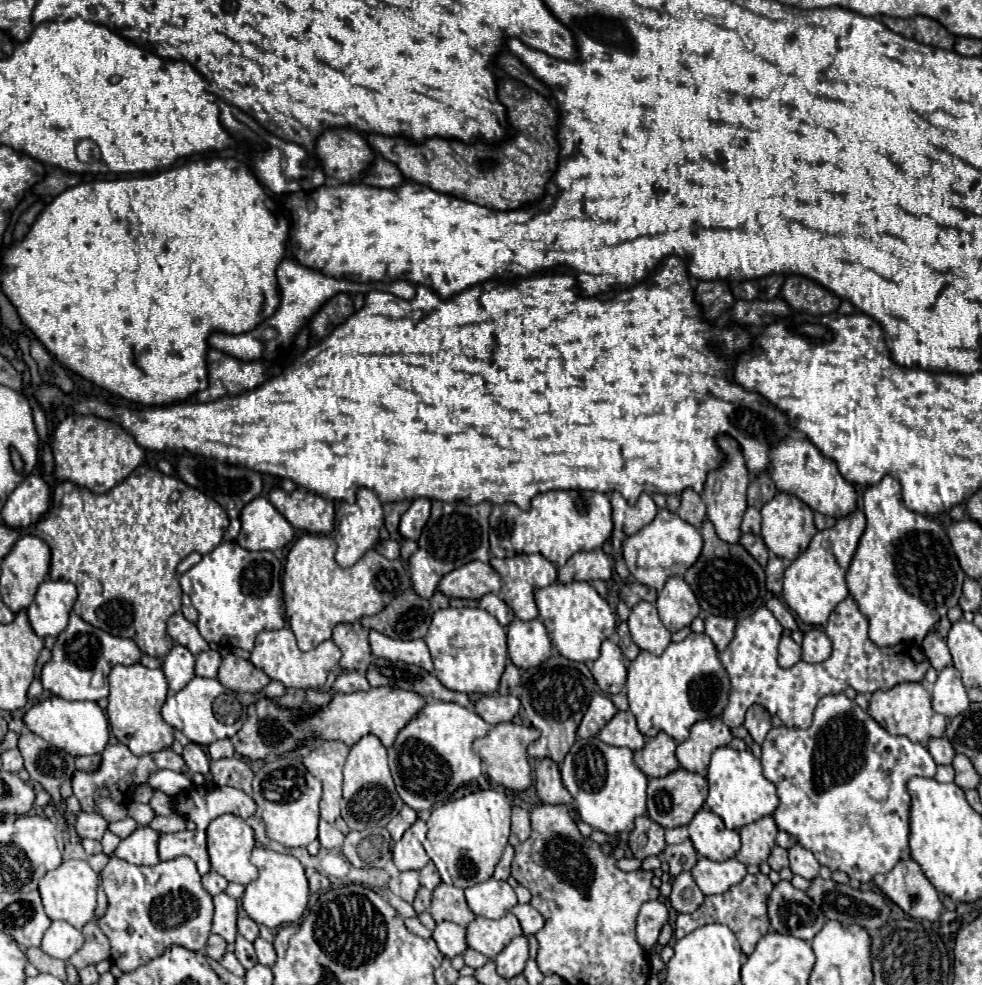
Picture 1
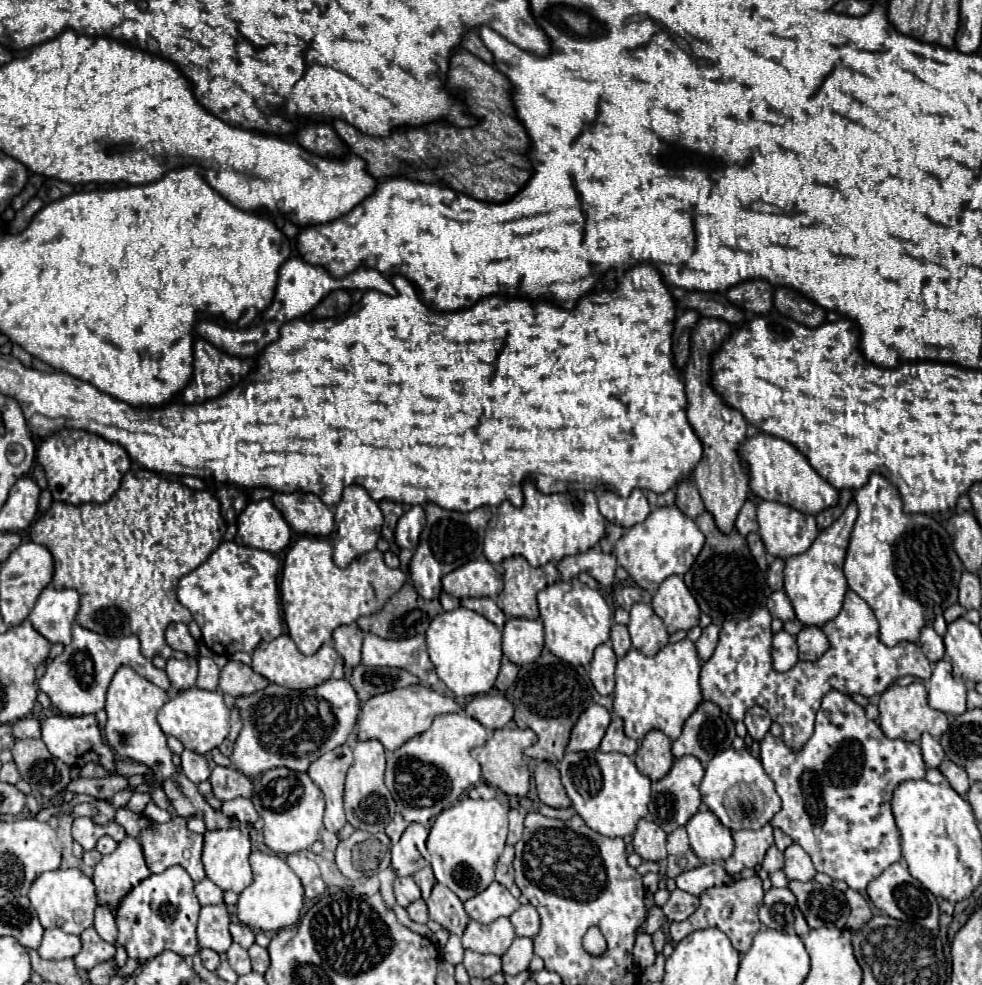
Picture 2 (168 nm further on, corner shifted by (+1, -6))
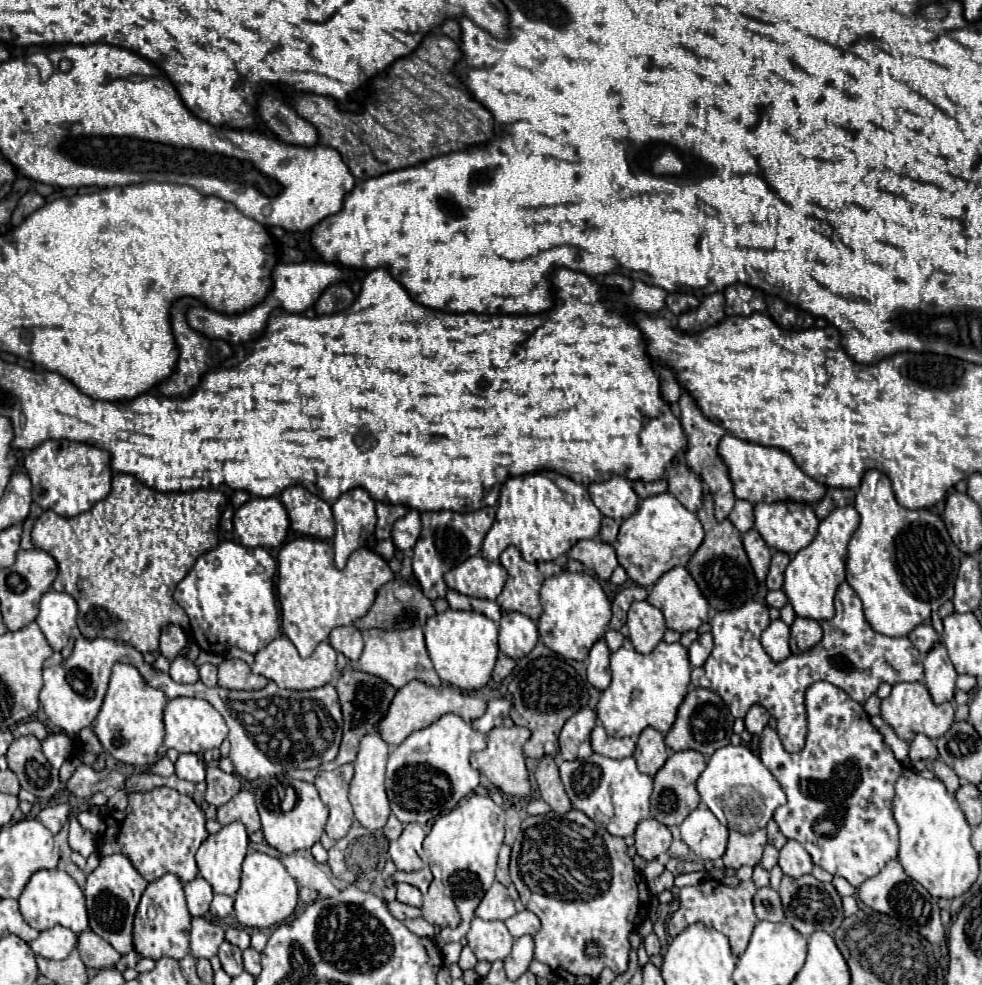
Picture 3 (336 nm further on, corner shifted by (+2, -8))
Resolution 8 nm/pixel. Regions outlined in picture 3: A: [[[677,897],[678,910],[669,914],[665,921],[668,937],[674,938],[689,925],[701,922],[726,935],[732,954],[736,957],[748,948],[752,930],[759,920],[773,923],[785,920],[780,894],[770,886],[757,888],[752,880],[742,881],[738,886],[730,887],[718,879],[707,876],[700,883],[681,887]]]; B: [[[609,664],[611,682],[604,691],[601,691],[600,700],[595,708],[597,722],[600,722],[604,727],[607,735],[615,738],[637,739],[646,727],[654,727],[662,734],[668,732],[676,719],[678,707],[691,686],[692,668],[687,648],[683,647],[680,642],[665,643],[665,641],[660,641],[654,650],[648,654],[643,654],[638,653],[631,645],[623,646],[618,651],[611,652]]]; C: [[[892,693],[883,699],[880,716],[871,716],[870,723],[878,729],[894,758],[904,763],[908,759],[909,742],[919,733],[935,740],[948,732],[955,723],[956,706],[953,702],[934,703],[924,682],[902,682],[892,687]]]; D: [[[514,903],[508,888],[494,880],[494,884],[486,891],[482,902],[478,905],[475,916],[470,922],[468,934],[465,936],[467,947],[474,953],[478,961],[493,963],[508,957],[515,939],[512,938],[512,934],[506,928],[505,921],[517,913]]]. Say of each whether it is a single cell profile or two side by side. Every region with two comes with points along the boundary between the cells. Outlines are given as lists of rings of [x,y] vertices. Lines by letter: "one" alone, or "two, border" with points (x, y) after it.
A: two, border (757, 888), (753, 893), (751, 903), (753, 913), (759, 919)
B: one
C: two, border (881, 715), (881, 718), (893, 732), (899, 738), (908, 742)
D: two, border (475, 916), (484, 919), (498, 919), (504, 922)

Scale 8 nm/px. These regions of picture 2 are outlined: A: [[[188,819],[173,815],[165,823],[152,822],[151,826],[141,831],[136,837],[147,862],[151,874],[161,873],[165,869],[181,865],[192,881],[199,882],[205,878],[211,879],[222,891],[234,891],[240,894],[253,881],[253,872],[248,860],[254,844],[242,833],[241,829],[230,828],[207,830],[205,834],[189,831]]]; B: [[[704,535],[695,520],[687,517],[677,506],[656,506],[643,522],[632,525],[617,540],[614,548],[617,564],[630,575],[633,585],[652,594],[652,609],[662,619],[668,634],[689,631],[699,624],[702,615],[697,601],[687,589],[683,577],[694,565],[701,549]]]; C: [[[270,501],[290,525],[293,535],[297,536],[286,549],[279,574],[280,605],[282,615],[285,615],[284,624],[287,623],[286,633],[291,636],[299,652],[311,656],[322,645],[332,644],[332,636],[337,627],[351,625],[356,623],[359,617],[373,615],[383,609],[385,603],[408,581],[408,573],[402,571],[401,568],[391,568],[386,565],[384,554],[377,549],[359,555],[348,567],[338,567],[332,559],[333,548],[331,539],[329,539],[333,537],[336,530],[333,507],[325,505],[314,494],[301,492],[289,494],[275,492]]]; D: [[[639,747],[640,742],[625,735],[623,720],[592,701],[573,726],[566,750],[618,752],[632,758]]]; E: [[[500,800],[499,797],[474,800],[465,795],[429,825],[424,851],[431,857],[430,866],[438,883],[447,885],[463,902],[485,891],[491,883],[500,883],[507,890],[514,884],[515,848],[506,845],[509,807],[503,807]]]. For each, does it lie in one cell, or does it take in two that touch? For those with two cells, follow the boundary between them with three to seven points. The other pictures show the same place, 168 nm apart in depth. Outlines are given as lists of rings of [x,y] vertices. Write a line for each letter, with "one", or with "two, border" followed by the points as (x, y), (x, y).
A: two, border (204, 835), (201, 861), (206, 877)
B: two, border (682, 578), (677, 574), (668, 576), (652, 594)
C: two, border (296, 535), (317, 535), (328, 538)
D: two, border (612, 713), (606, 731), (598, 749)
E: two, border (506, 845), (498, 856), (493, 877), (494, 881)

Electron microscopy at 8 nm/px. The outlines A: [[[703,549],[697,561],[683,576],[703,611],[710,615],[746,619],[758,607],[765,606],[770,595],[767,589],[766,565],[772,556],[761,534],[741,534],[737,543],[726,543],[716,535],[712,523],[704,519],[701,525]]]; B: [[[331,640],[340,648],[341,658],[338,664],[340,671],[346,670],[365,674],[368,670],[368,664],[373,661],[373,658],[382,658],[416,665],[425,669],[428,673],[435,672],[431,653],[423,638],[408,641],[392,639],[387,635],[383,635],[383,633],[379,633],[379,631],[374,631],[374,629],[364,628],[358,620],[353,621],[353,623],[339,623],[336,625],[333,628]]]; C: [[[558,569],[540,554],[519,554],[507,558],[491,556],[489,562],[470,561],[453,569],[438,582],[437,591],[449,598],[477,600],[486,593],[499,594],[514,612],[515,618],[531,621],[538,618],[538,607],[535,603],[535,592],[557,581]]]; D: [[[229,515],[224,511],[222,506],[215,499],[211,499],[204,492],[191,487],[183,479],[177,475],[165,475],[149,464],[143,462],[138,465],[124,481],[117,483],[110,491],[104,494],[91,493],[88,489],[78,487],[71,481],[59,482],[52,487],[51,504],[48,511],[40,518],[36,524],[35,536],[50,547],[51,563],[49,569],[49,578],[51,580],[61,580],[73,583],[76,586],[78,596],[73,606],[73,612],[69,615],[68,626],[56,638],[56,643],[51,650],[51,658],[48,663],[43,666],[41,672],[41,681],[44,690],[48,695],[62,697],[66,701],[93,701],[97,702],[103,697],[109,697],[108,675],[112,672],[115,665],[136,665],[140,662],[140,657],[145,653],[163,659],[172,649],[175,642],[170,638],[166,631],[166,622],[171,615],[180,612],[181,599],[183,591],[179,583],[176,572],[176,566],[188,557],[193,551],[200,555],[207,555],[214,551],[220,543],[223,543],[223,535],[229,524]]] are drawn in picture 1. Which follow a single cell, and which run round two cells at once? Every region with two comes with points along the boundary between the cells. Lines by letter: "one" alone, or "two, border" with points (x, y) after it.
A: two, border (738, 542), (750, 555), (764, 568)
B: two, border (369, 630), (368, 642), (373, 657)
C: two, border (489, 561), (489, 564), (500, 578), (501, 586), (499, 593)
D: two, border (72, 612), (75, 612), (86, 622), (111, 634), (130, 638), (142, 654)

